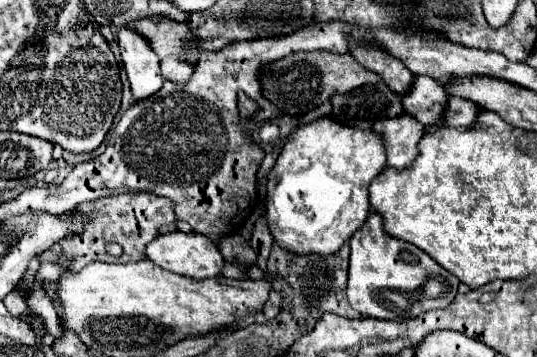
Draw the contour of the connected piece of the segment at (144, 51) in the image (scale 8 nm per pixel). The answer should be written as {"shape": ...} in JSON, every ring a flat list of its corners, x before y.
{"shape":[[122,26,116,36,134,100,142,100,158,92,162,86,160,58,150,48,150,42,146,42,144,36,138,36,138,32,130,32,126,26]]}

